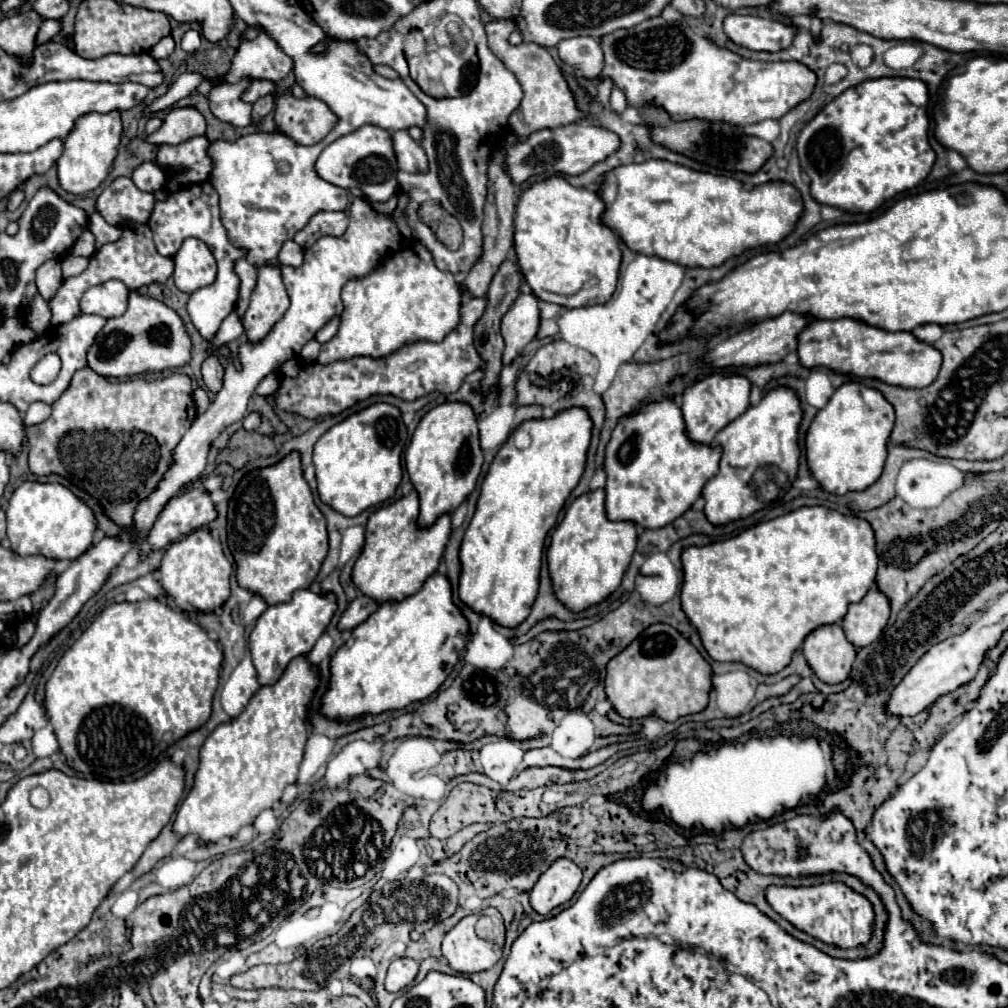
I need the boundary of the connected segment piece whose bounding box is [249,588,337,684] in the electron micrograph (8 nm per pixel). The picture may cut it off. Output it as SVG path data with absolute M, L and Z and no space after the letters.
M309 588L293 592L293 598L289 602L269 606L259 616L249 636L249 650L253 656L259 684L275 684L295 656L309 654L317 638L325 632L335 610L337 610L337 596L333 592L315 594Z

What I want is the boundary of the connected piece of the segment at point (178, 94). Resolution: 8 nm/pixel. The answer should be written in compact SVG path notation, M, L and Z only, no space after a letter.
M185 72L185 74L181 74L181 76L177 78L177 82L173 82L173 86L169 88L169 92L167 92L165 96L161 96L161 98L157 98L153 104L145 106L143 116L153 116L153 114L159 112L159 110L171 108L175 102L179 102L181 98L189 96L191 90L195 90L201 80L203 80L203 76L197 74L197 72Z

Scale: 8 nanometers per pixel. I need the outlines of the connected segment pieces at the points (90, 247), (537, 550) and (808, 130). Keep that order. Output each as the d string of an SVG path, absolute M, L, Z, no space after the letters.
M85 230L81 236L79 236L79 240L77 240L77 244L73 246L73 254L75 256L85 256L85 258L91 258L93 254L95 254L95 236L93 236L93 232L91 230Z
M571 406L567 410L557 412L551 418L525 420L519 428L531 434L531 444L525 450L517 450L513 446L513 436L511 436L497 452L481 484L477 510L465 532L459 552L459 560L463 566L459 578L459 598L473 610L489 616L491 620L503 626L517 626L521 620L525 620L525 616L529 616L529 608L533 606L533 600L537 596L545 536L557 524L565 500L569 498L571 490L579 484L579 478L585 470L593 422L585 408Z
M913 78L865 80L833 98L799 134L797 152L801 168L811 178L811 196L819 204L837 206L847 212L873 212L885 200L915 188L933 168L935 152L929 146L927 130L927 84Z

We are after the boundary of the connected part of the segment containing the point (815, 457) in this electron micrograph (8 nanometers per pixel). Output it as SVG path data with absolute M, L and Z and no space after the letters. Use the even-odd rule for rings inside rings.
M845 382L843 386L839 386L831 396L829 404L817 412L805 440L807 464L813 476L817 478L819 486L831 494L847 494L853 490L865 490L871 484L875 484L883 472L887 442L889 442L893 424L895 424L895 410L879 390L869 388L861 382Z

